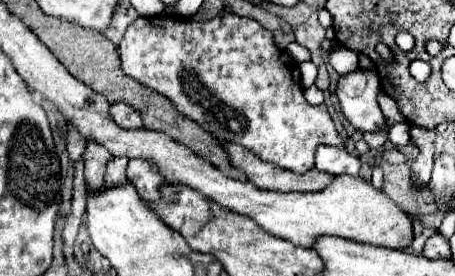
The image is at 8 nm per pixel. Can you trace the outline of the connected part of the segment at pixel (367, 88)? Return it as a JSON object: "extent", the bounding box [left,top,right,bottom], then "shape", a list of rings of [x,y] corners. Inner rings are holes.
{"extent":[338,69,388,133],"shape":[[[356,69],[338,81],[338,99],[344,117],[362,133],[380,133],[388,129],[388,119],[376,103],[380,91],[378,73],[366,73]]]}

